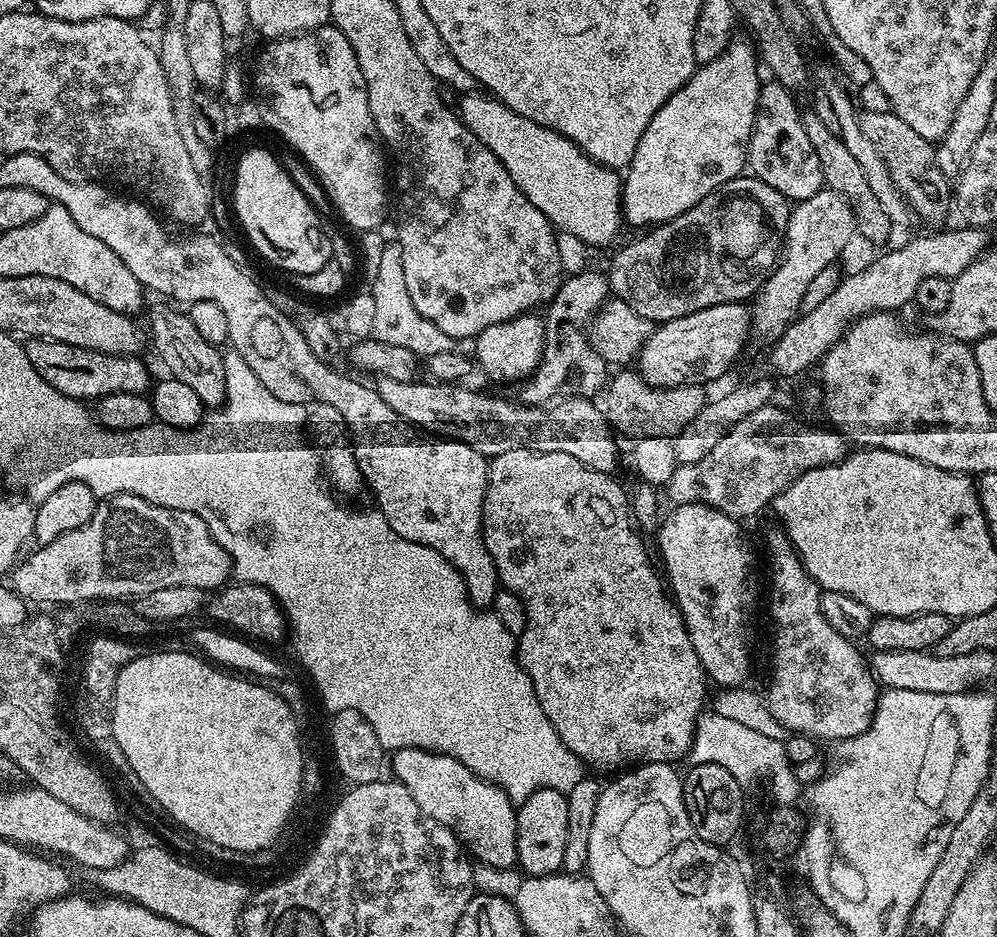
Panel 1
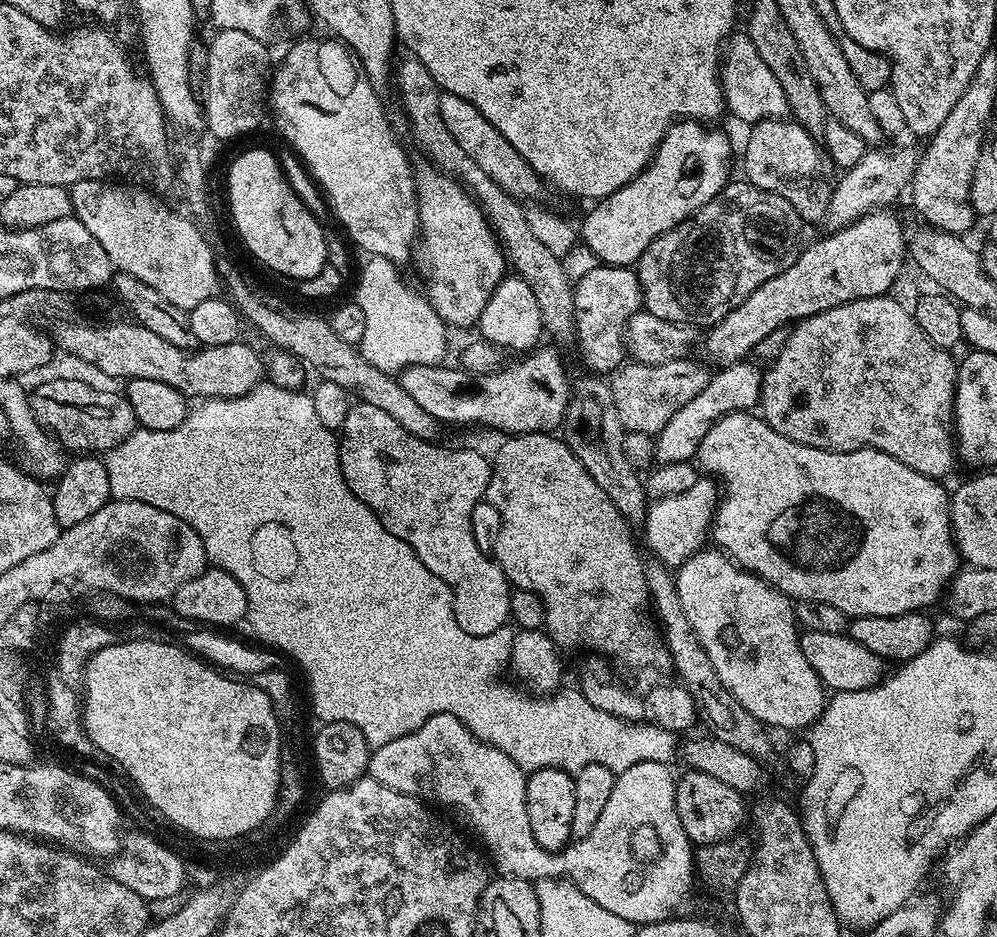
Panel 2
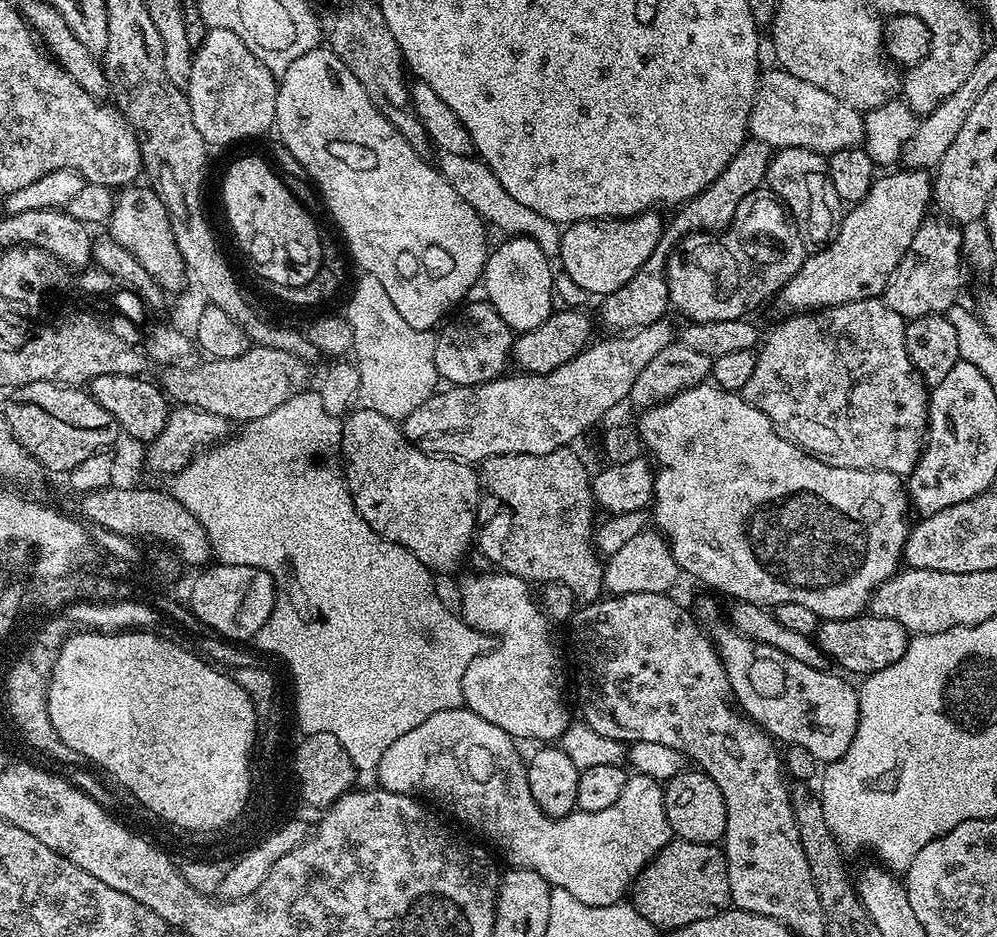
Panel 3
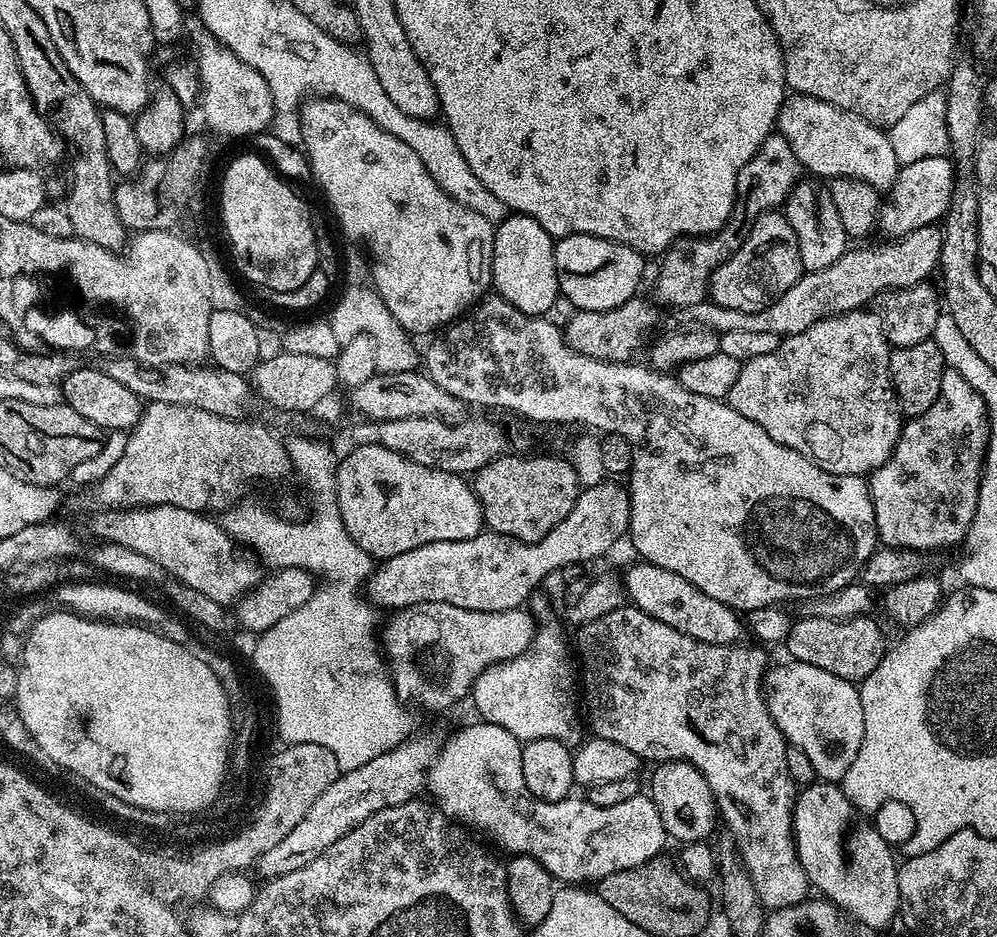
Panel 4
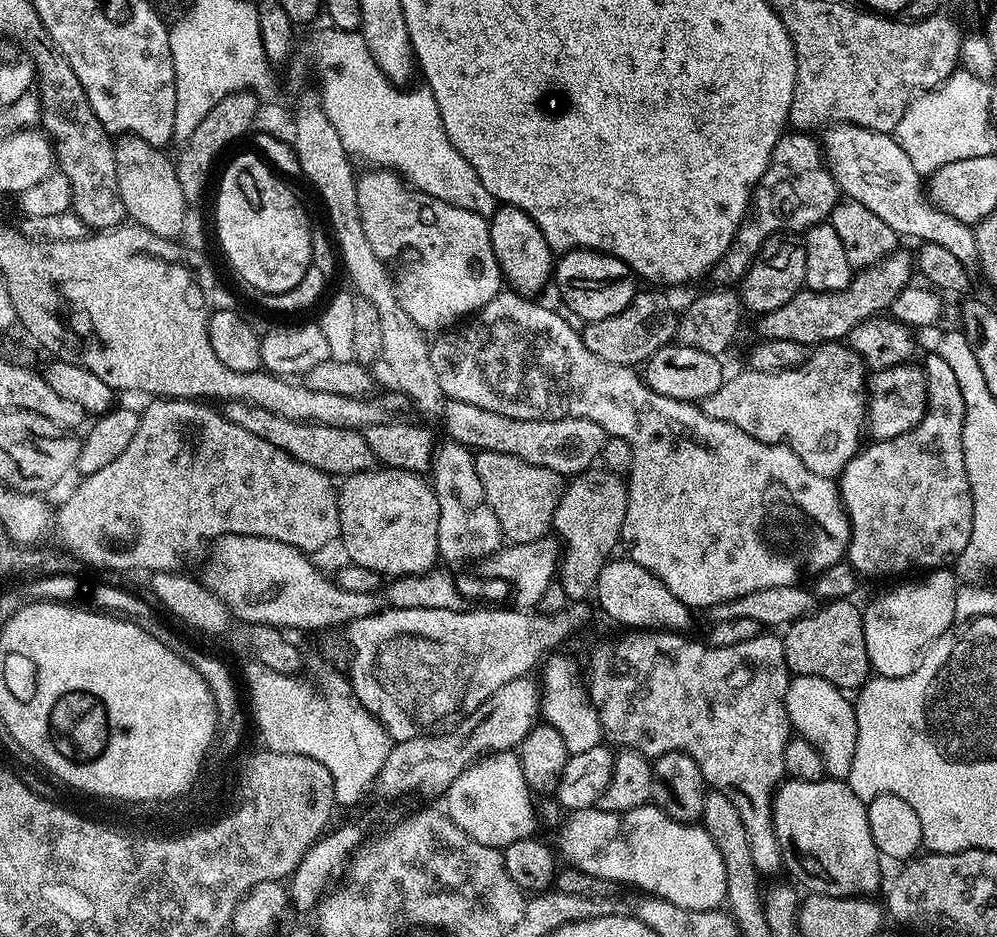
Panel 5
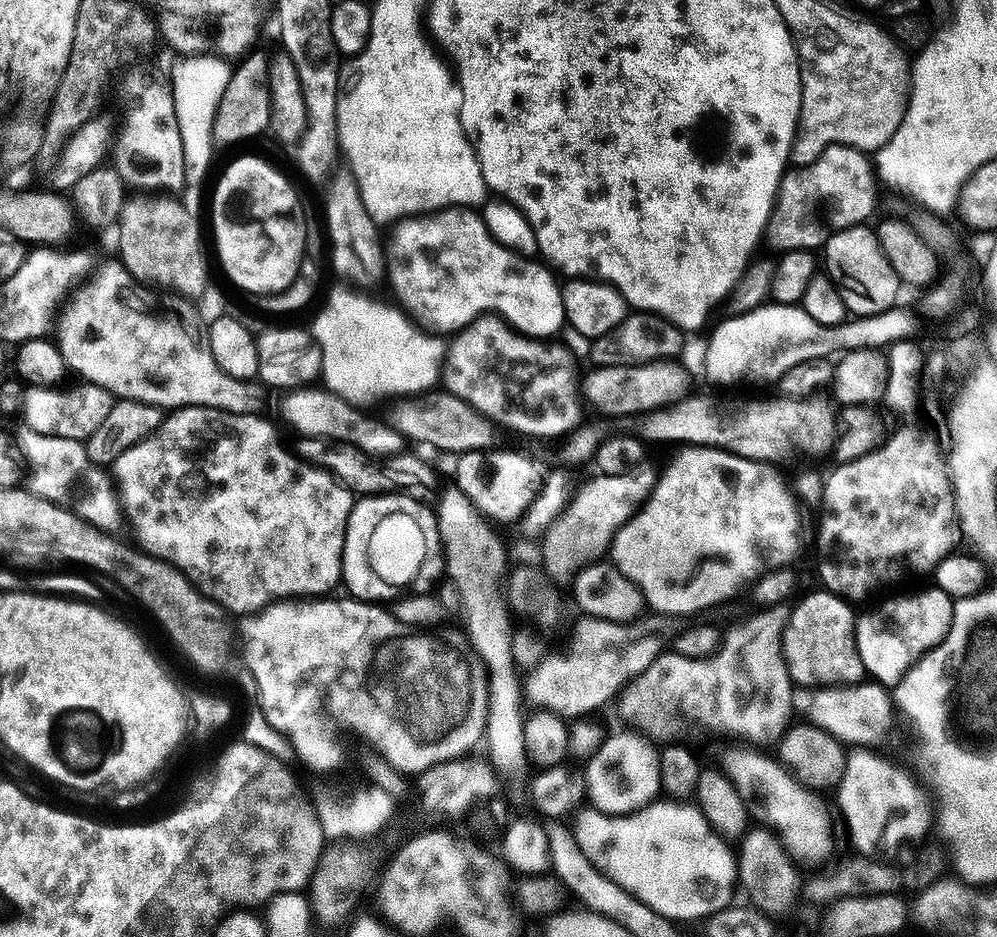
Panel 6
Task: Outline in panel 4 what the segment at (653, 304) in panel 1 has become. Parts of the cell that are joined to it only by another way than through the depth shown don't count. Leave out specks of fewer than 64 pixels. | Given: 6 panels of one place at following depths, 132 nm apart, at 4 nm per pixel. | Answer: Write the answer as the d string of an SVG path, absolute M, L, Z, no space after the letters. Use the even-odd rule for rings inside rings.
M783 211L764 212L756 217L748 229L746 242L738 246L738 250L712 275L710 281L710 299L718 306L726 306L730 310L746 310L757 312L768 304L772 304L802 275L800 255L798 254L798 238L794 238L794 230L790 230L790 222Z

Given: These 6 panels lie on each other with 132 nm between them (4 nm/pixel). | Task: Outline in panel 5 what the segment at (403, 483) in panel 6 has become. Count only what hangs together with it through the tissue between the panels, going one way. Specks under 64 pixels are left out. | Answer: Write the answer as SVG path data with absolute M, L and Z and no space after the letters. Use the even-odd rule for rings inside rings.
M244 400L227 401L222 411L234 426L242 426L242 430L249 434L258 434L260 440L270 442L270 446L278 446L278 450L290 454L290 458L306 462L306 466L314 466L319 472L326 472L333 478L347 478L359 472L368 472L377 463L376 455L370 450L370 446L366 446L363 431L355 428L339 428L310 424L307 420L282 418L282 414L262 410L262 406L247 404Z

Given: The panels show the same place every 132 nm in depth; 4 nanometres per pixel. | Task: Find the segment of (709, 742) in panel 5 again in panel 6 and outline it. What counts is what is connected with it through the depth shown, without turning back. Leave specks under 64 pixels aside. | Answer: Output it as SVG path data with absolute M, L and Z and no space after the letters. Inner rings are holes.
M764 606L741 624L723 633L720 646L711 656L686 658L675 650L660 653L646 670L629 680L618 692L615 701L620 716L629 729L643 732L653 741L676 742L680 736L696 736L700 731L712 736L733 736L733 741L748 746L775 745L793 723L792 691L794 685L784 661L784 627L788 625L789 609Z

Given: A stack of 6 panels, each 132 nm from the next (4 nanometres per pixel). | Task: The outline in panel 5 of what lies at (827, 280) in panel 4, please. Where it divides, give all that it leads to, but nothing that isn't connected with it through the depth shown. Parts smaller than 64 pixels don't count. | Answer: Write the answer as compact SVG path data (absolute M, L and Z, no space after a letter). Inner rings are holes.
M903 250L891 252L885 260L879 260L878 263L857 271L844 290L838 290L837 292L809 292L802 290L798 294L794 294L794 298L790 298L790 302L778 306L778 310L763 313L759 317L761 332L759 335L766 340L785 340L786 342L798 342L809 346L843 341L863 320L871 320L887 313L900 292L909 286L912 280L910 279L911 276L914 276L913 257L909 253L907 256Z

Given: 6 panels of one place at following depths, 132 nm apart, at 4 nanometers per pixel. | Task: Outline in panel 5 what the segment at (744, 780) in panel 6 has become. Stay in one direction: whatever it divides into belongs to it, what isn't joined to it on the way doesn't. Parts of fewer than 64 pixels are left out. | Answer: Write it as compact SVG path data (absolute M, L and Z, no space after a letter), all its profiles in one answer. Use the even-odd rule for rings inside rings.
M791 778L785 779L780 787L776 789L775 796L772 797L772 821L774 822L774 830L776 837L780 843L780 853L784 855L784 868L792 871L802 883L808 887L807 891L812 894L821 896L868 896L876 894L880 888L880 863L882 857L880 851L876 849L876 843L872 837L870 830L870 822L868 821L868 806L865 801L858 798L858 794L854 794L854 790L843 780L833 780L825 778L818 782L802 782Z

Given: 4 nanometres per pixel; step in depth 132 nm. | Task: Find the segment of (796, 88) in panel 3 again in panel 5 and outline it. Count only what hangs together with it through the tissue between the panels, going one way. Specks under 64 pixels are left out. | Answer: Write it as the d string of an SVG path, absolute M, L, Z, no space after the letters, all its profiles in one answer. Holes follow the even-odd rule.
M853 124L831 125L823 131L822 151L832 177L847 199L860 202L873 211L897 236L945 246L964 268L972 270L977 267L979 260L973 227L946 214L928 200L923 177L893 135Z

